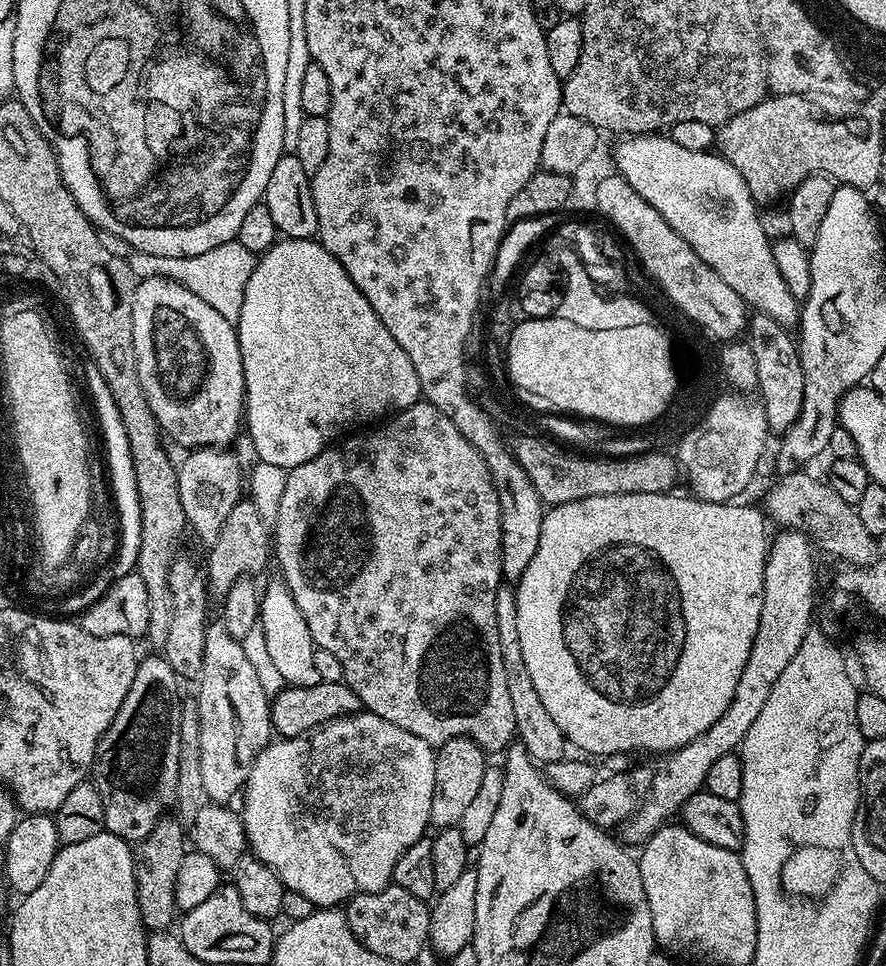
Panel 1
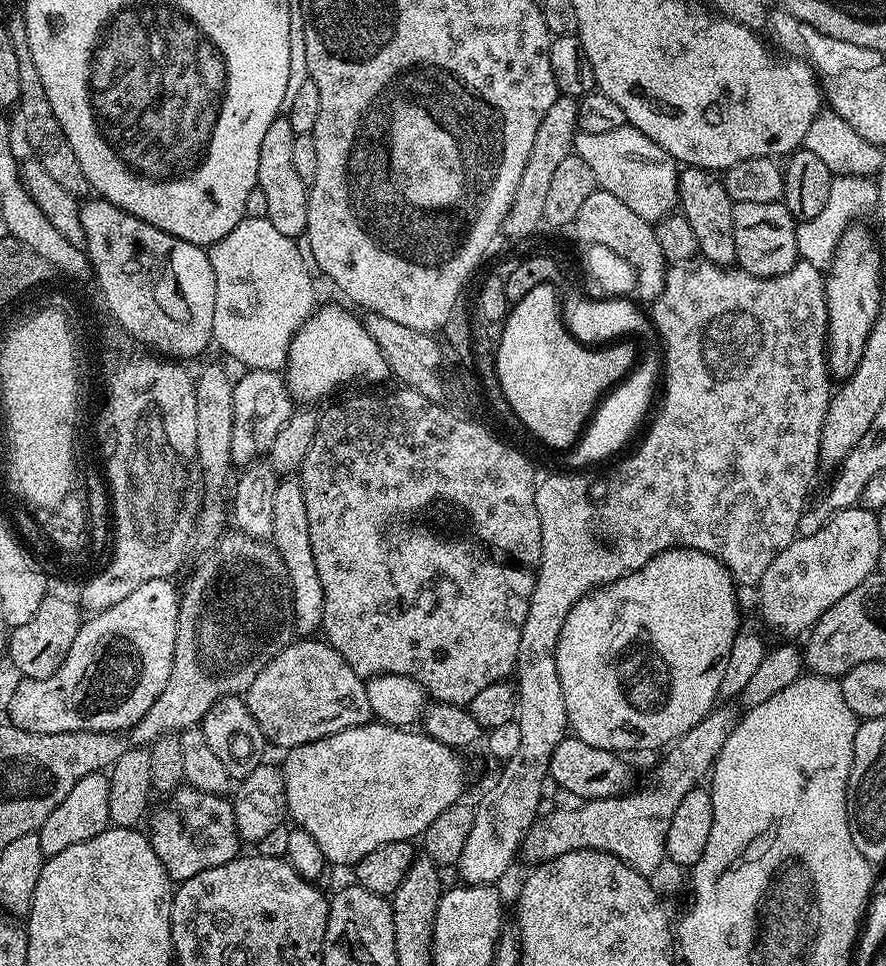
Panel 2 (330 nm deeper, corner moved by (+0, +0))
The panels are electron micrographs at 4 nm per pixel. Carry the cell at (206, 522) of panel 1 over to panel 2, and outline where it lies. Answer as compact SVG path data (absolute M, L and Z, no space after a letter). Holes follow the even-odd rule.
M248 370L243 374L245 376L232 385L234 428L230 434L230 450L232 463L236 466L247 466L259 457L256 456L259 452L260 455L267 453L268 447L274 442L274 434L282 430L294 411L294 397L280 372Z

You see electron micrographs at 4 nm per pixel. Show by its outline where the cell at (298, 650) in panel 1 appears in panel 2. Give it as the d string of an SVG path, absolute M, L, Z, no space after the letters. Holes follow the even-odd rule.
M284 478L274 490L274 530L270 543L276 547L286 566L286 588L290 593L290 615L293 629L301 637L308 638L321 631L324 623L324 599L318 568L314 566L314 554L310 550L310 528L306 522L306 502L302 498L300 481Z

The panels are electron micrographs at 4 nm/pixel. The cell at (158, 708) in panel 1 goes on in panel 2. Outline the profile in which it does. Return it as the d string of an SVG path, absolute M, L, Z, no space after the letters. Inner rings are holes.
M181 786L171 793L168 808L160 808L152 816L152 832L150 839L154 846L154 854L162 862L173 881L183 882L194 878L194 874L202 874L202 870L210 870L214 866L222 866L235 860L242 852L242 841L238 834L238 826L234 822L234 810L231 799L223 795L212 795L201 792L199 788Z

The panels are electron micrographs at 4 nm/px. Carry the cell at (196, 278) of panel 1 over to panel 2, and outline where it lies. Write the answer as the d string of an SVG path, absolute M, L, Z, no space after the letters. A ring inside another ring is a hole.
M245 216L234 230L230 230L230 234L226 234L226 238L207 249L216 287L212 339L215 347L220 347L230 359L245 364L245 369L280 372L288 363L290 342L317 307L312 276L308 273L309 261L296 244L299 243L293 237L274 230L268 220Z

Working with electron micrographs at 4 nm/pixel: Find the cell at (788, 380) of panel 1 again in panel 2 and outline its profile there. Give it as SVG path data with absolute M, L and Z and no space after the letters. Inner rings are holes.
M707 168L679 169L678 178L678 212L684 216L694 230L698 253L707 263L732 266L736 264L734 254L734 201L726 194L723 179Z

